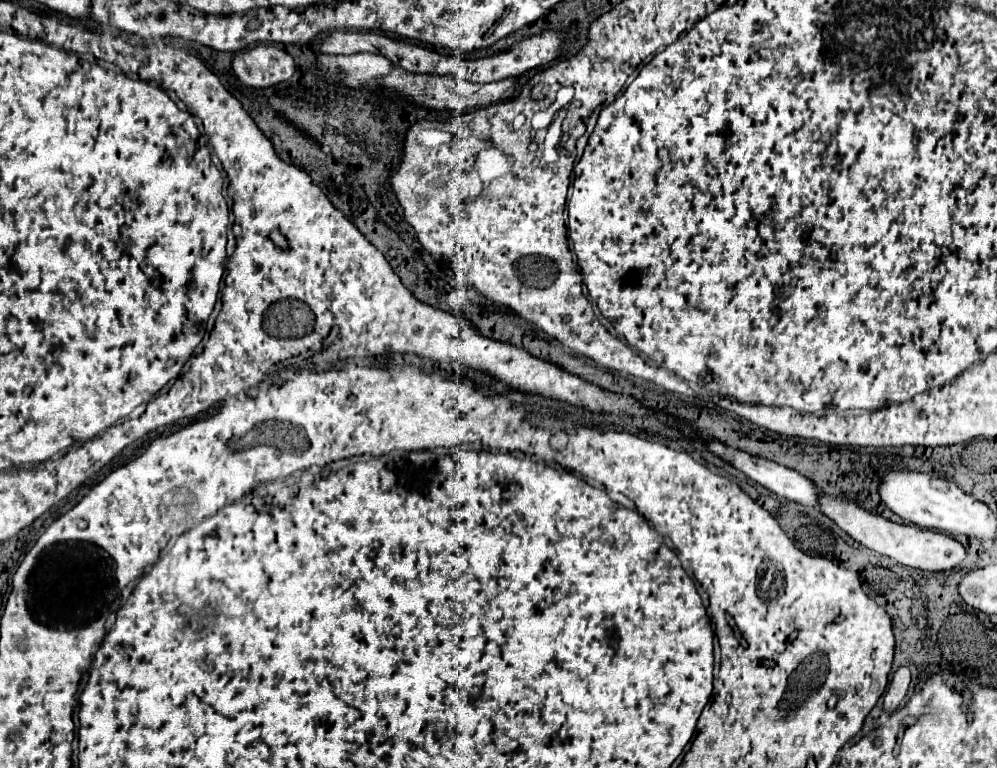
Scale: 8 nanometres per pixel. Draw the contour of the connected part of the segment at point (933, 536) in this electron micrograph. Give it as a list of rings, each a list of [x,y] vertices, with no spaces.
[[[822,496],[820,510],[828,518],[832,518],[854,540],[858,540],[860,544],[868,546],[870,550],[876,550],[876,552],[880,552],[880,554],[904,564],[904,566],[912,566],[912,568],[928,570],[928,572],[944,572],[944,570],[956,568],[968,554],[966,548],[958,540],[954,540],[952,536],[948,536],[944,532],[920,530],[918,526],[910,526],[910,524],[896,524],[896,522],[890,522],[882,516],[874,516],[874,514],[858,508],[856,504],[840,500],[840,498]]]

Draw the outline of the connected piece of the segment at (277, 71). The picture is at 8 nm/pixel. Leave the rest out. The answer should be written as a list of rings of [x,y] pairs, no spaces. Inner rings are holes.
[[[254,46],[242,50],[232,60],[238,80],[250,88],[268,88],[288,80],[294,74],[294,60],[276,46]]]

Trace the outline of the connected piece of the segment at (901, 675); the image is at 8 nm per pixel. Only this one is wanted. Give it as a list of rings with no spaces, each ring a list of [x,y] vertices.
[[[898,668],[898,670],[894,672],[892,682],[888,684],[886,694],[884,694],[884,710],[886,710],[886,712],[898,710],[900,702],[902,702],[904,696],[908,694],[908,686],[910,686],[910,670],[908,670],[908,668]]]

